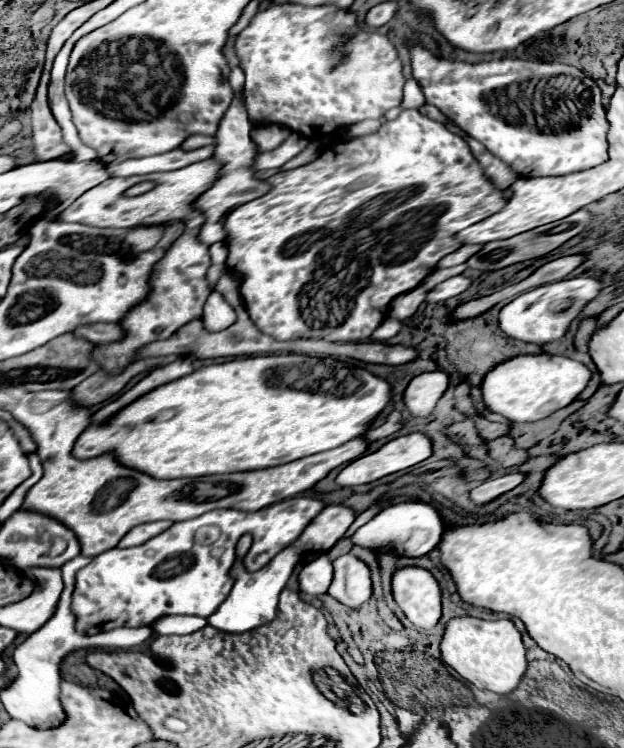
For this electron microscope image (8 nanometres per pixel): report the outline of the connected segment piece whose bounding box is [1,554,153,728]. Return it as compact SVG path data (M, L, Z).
M77 556L73 560L69 560L61 572L63 572L63 582L65 588L61 592L57 610L53 614L53 618L49 618L49 622L45 622L45 626L41 626L41 630L35 630L33 634L29 634L13 652L13 660L19 668L19 676L17 680L5 688L1 692L1 702L7 710L7 714L15 720L21 720L33 728L57 728L63 724L65 720L65 710L61 706L59 700L59 664L61 660L71 652L71 650L83 650L83 648L103 648L103 650L131 650L139 644L143 644L151 634L153 628L151 626L141 626L141 628L115 628L109 632L99 632L95 636L83 636L75 632L73 626L73 612L69 608L71 604L71 594L75 588L75 574L79 568L83 568L89 560L89 556Z

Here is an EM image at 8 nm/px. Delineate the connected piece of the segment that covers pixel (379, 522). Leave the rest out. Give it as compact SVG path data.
M405 502L405 504L397 504L379 512L373 520L369 520L351 536L351 542L353 546L361 546L371 552L391 550L397 556L419 558L419 556L429 554L439 544L441 534L443 534L443 522L441 522L439 512L431 504Z

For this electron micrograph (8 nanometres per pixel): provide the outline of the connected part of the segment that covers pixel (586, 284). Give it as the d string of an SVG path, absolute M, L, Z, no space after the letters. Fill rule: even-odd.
M585 276L533 288L511 300L507 306L503 306L503 310L499 312L499 326L507 336L515 340L533 342L539 346L551 340L559 340L567 332L571 320L599 294L599 290L601 290L601 282Z

